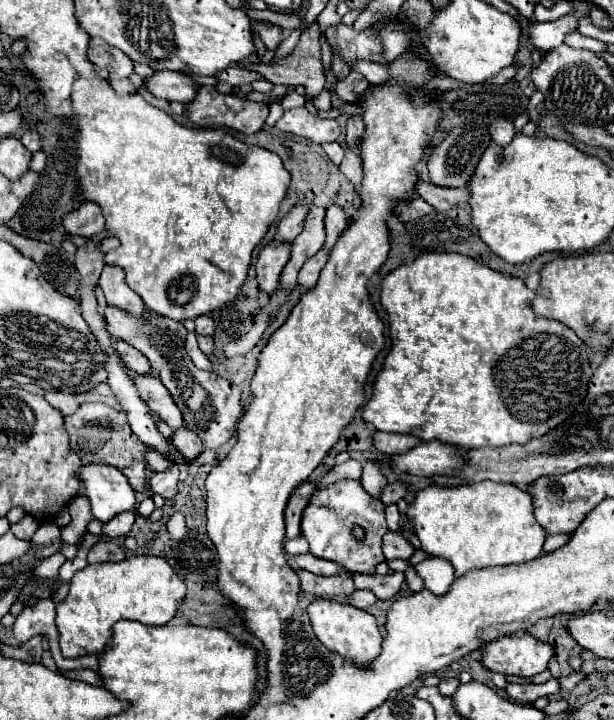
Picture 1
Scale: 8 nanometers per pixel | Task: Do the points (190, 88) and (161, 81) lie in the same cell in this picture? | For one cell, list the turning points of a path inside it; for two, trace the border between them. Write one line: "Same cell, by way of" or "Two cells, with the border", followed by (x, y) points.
Same cell, by way of (181, 83)

